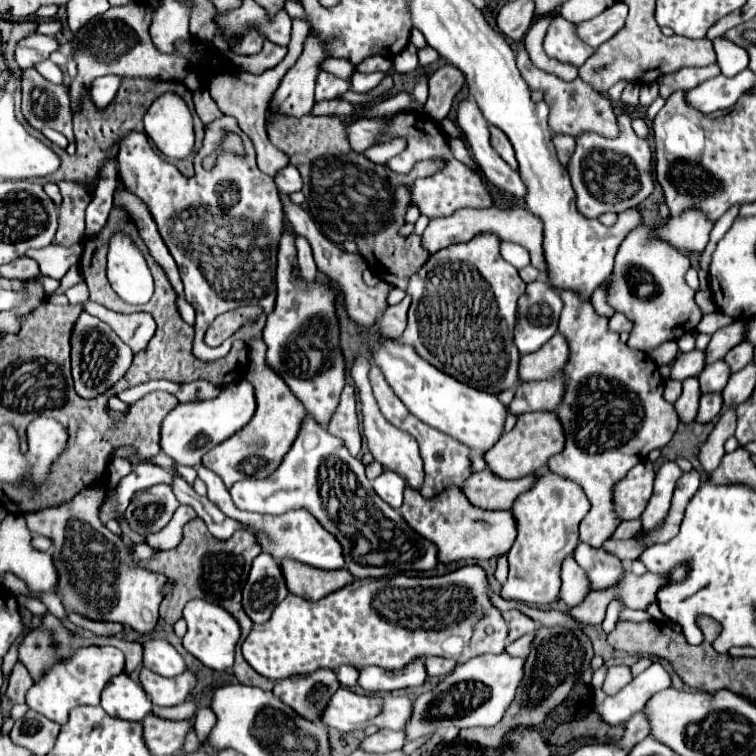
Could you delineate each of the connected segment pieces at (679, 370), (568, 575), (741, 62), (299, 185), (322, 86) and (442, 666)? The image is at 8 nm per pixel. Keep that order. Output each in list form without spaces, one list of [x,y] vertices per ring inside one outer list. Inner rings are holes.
[[[689,351],[689,353],[679,353],[673,367],[671,367],[671,379],[687,379],[695,377],[705,369],[705,351]]]
[[[571,555],[561,565],[561,581],[561,599],[569,607],[577,607],[589,593],[589,577],[585,577],[585,569]]]
[[[721,37],[713,41],[713,49],[717,53],[717,63],[721,67],[721,73],[727,77],[733,77],[746,69],[749,63],[747,51],[733,41]]]
[[[289,165],[285,167],[283,171],[277,173],[275,177],[275,185],[281,193],[295,193],[295,191],[301,191],[303,189],[303,181],[301,181],[301,175],[299,175],[299,169]]]
[[[321,71],[317,77],[317,89],[315,89],[315,99],[337,99],[343,97],[343,93],[347,93],[351,89],[351,83],[339,77],[333,77],[327,71]]]
[[[429,657],[425,661],[425,669],[429,677],[441,677],[441,675],[449,675],[455,669],[455,661],[453,659],[441,659],[441,657]]]

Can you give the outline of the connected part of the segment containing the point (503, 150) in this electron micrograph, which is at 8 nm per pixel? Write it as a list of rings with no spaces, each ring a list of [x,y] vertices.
[[[489,127],[489,131],[491,131],[491,147],[501,155],[501,159],[503,159],[507,165],[511,165],[513,169],[517,169],[515,151],[513,151],[513,147],[509,145],[509,139],[505,137],[505,133],[501,133],[499,129],[493,129],[493,127]]]

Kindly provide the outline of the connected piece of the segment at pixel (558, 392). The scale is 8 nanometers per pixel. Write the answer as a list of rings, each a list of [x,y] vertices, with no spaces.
[[[557,375],[545,381],[527,381],[517,387],[517,395],[507,407],[515,415],[529,411],[557,411],[565,391],[565,377]]]

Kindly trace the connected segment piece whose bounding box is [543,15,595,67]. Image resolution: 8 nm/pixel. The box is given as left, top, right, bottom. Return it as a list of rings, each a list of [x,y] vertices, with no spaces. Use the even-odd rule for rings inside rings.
[[[557,15],[551,21],[543,47],[545,47],[547,57],[561,63],[575,65],[575,67],[583,65],[595,53],[593,47],[585,45],[585,41],[577,37],[575,25],[571,21],[565,21],[561,15]]]

